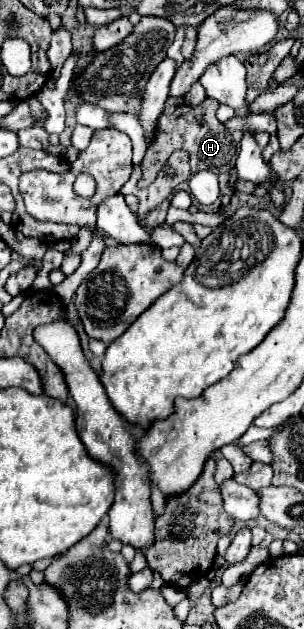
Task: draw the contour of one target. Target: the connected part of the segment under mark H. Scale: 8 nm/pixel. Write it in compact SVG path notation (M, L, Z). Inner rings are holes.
M206 98L200 106L190 106L190 104L180 104L176 106L176 110L172 114L162 114L160 116L160 142L156 142L156 146L152 146L152 150L146 152L144 162L142 162L142 178L138 182L138 188L148 188L154 180L156 174L162 168L162 160L168 160L168 156L174 150L186 150L190 154L190 164L192 164L192 172L200 172L200 170L210 170L214 174L218 174L220 178L220 194L228 194L232 196L232 188L230 188L230 170L234 168L238 150L240 150L240 138L242 132L230 132L226 130L226 126L222 122L218 122L216 118L216 110L218 110L220 102ZM200 114L206 116L204 126L196 126L196 118L200 118Z

